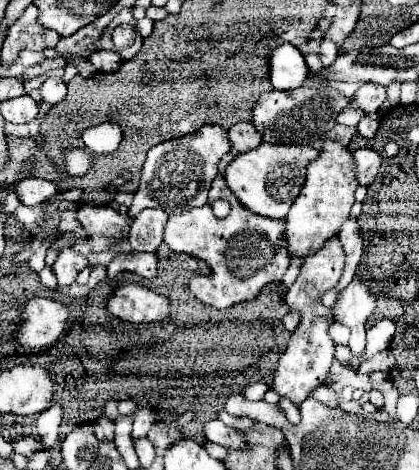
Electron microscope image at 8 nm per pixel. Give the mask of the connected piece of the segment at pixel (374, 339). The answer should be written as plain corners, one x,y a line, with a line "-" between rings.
380,319
372,325
372,329
368,331
368,345
366,345
366,355
372,357
380,351
384,351
388,347
388,343
392,341
392,335
396,333
396,325
392,319

